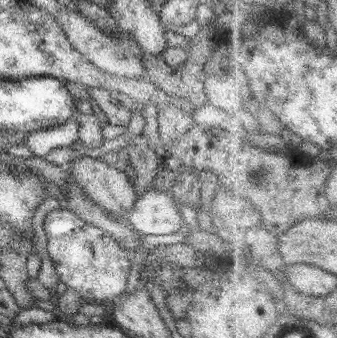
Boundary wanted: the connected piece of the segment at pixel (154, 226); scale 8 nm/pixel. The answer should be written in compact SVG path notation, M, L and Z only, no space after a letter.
M148 188L136 199L125 222L144 237L150 234L174 234L184 222L178 207L174 205L175 199L170 192Z

